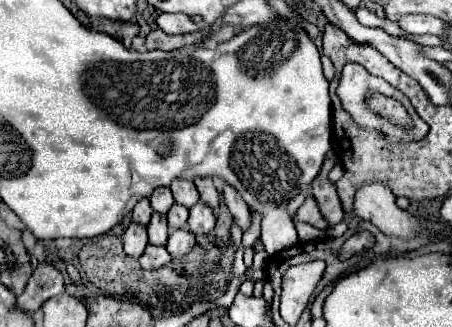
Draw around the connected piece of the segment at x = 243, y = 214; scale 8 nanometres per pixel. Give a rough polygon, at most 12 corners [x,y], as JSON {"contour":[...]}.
{"contour":[[233,186],[223,198],[241,230],[249,226],[249,206]]}

